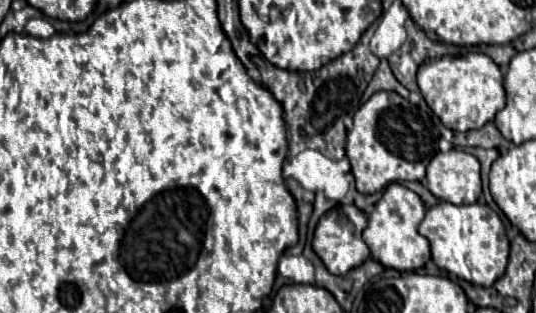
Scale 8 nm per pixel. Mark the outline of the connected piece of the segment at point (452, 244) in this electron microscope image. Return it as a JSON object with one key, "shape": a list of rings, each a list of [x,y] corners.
{"shape":[[[439,201],[435,207],[427,209],[427,215],[419,225],[419,233],[429,239],[431,255],[437,267],[449,271],[459,279],[481,287],[491,287],[505,273],[509,239],[499,215],[489,205],[453,205]]]}

